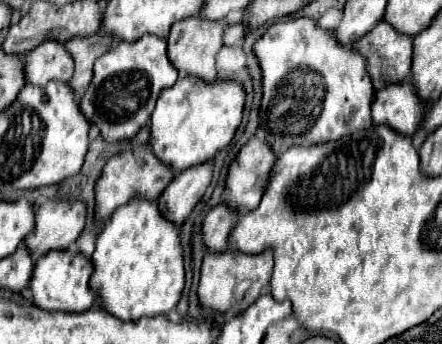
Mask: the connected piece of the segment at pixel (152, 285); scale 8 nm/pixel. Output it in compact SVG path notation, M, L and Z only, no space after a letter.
M132 201L130 205L118 207L112 213L110 223L106 223L106 227L98 235L92 265L94 273L90 277L90 289L96 293L98 305L102 307L102 311L122 321L138 321L142 317L156 317L168 313L180 301L184 289L184 263L182 263L178 227L160 215L156 203Z

